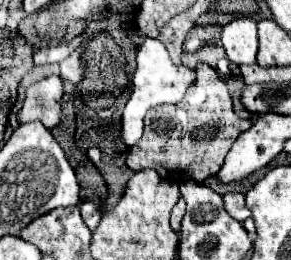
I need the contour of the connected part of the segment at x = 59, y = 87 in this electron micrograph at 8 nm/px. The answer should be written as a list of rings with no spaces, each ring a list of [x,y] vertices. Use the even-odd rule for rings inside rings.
[[[51,75],[33,83],[25,95],[23,107],[17,113],[19,123],[41,121],[47,129],[53,129],[61,121],[63,83],[61,77]]]

